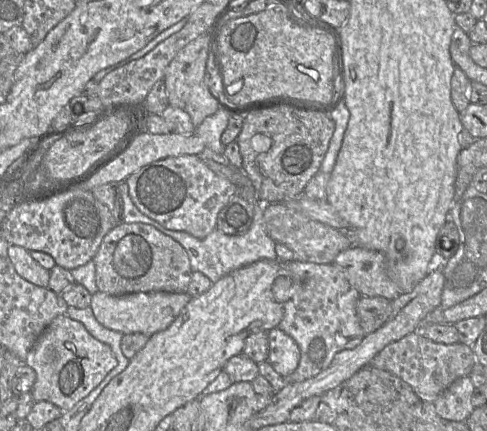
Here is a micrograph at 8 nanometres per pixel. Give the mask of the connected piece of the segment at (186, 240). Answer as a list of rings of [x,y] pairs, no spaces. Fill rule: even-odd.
[[[126,181],[118,182],[118,186],[123,199],[123,223],[145,223],[151,225],[161,233],[179,242],[188,254],[192,272],[199,271],[203,273],[211,280],[212,283],[219,281],[222,277],[230,272],[252,264],[256,261],[277,259],[277,254],[275,251],[276,242],[271,239],[266,231],[264,220],[265,204],[257,198],[253,184],[248,184],[248,187],[242,187],[238,193],[253,207],[254,215],[250,228],[242,235],[227,235],[220,230],[215,229],[203,239],[198,239],[187,232],[174,231],[163,227],[160,223],[143,214],[137,208],[130,197],[129,187]]]

